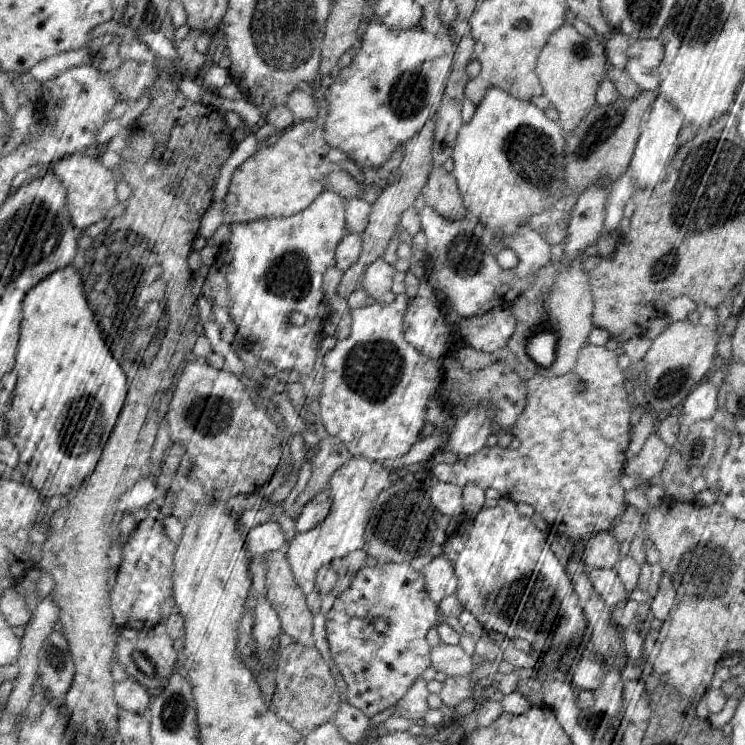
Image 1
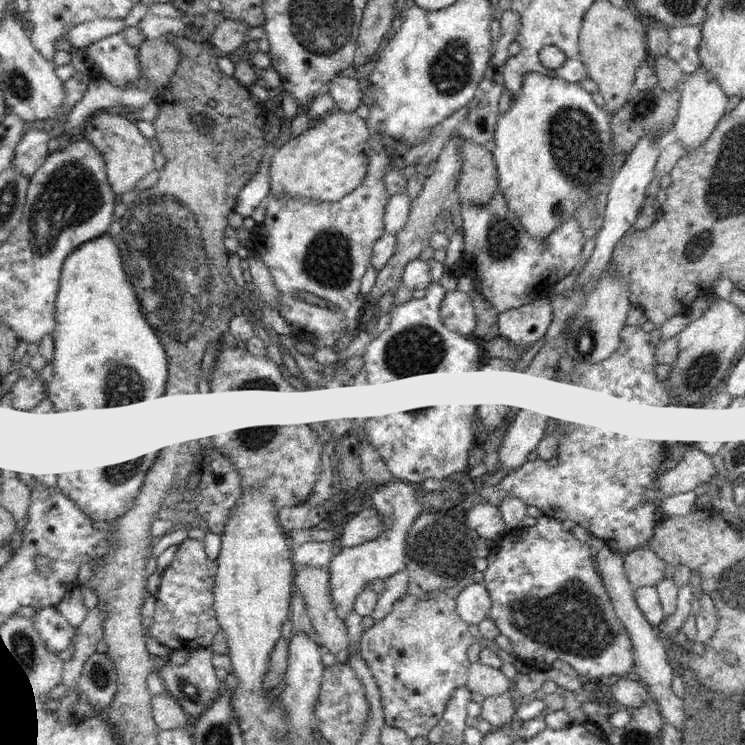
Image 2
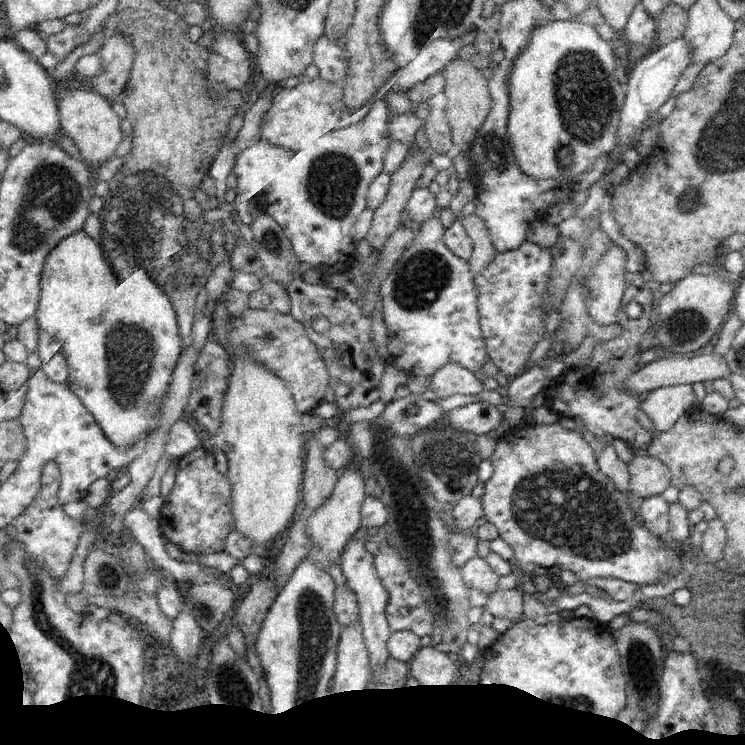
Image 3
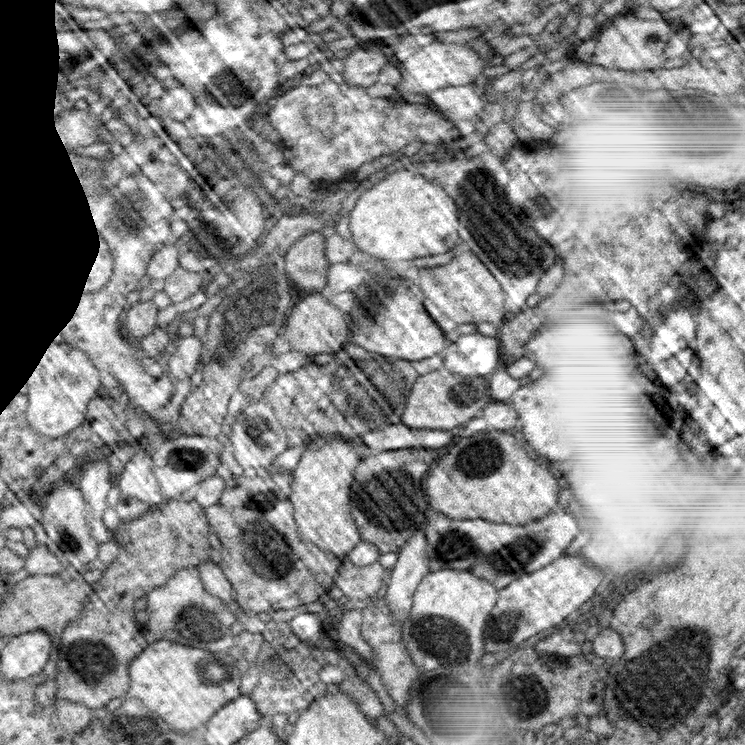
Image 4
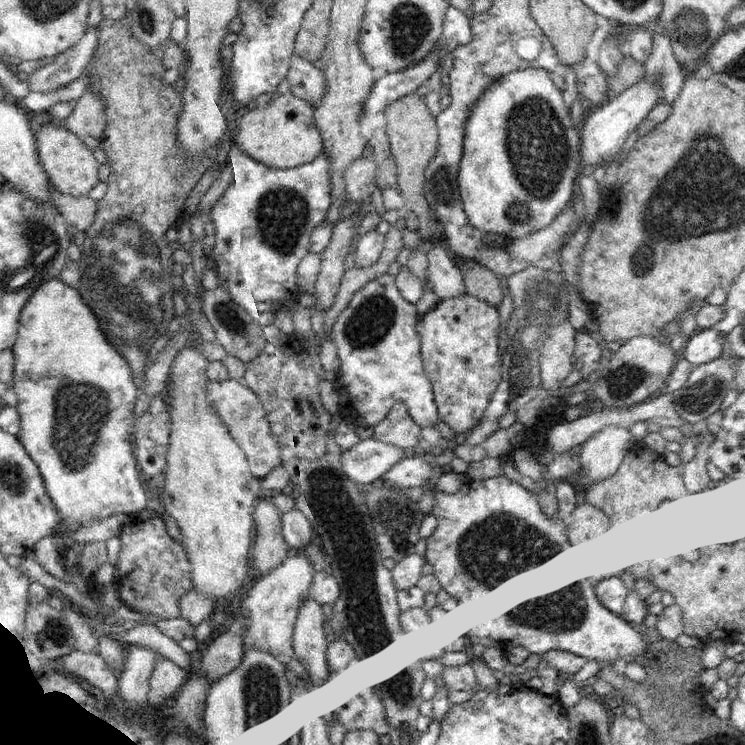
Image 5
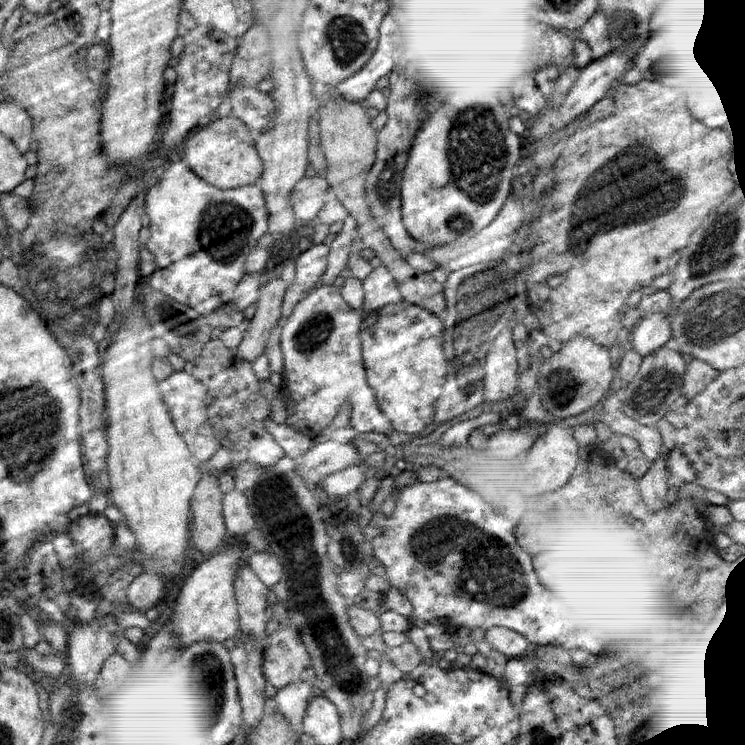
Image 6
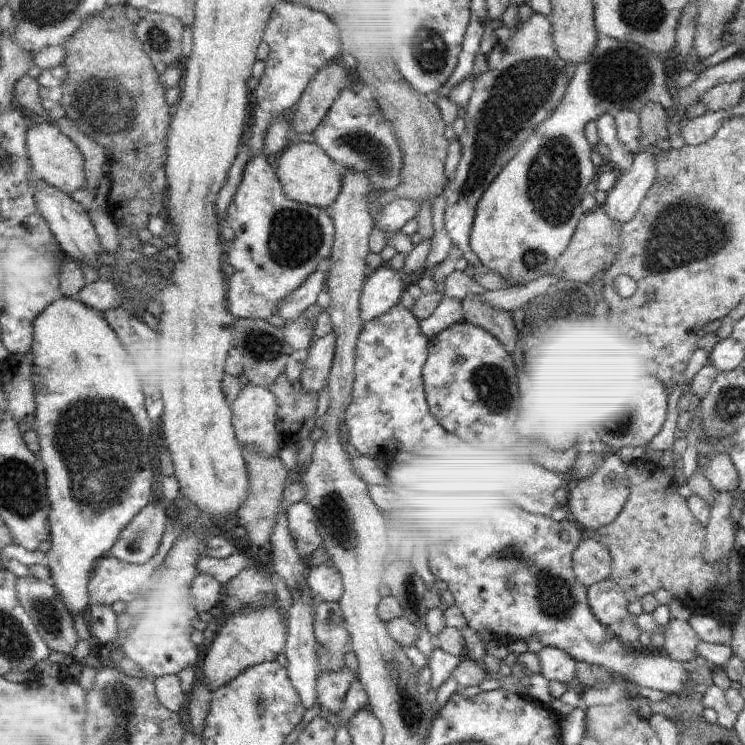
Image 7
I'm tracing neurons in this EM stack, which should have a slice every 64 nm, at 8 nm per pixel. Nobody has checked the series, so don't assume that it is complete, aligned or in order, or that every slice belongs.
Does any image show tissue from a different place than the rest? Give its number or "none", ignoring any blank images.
4

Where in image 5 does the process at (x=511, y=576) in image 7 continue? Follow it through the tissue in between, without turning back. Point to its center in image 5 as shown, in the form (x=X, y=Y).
(x=494, y=551)

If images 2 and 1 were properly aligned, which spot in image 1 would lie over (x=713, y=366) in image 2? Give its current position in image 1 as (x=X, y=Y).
(x=674, y=387)

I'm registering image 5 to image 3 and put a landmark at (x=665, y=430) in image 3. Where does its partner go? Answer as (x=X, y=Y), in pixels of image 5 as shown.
(x=607, y=475)

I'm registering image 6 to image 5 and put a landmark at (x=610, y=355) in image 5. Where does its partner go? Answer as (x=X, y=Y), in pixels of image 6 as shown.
(x=553, y=353)

